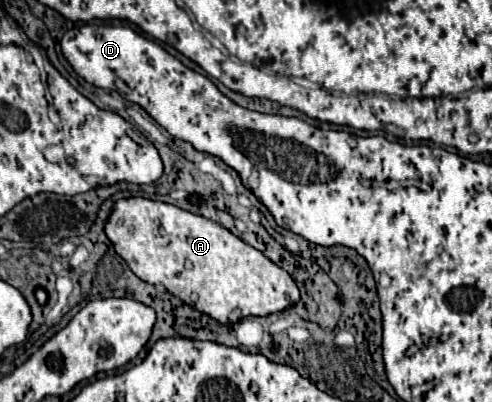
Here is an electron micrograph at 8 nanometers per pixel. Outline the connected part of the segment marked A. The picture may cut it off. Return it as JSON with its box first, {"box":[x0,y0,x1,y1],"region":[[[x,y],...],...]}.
{"box":[104,196,300,324],"region":[[[138,196],[122,198],[112,206],[112,212],[104,224],[104,232],[114,244],[114,250],[126,260],[126,264],[138,278],[148,284],[162,284],[170,294],[174,294],[188,306],[212,316],[220,324],[238,322],[242,316],[268,316],[274,312],[282,312],[300,300],[298,286],[284,268],[276,266],[260,250],[242,242],[218,222],[212,222],[178,206]]]}

